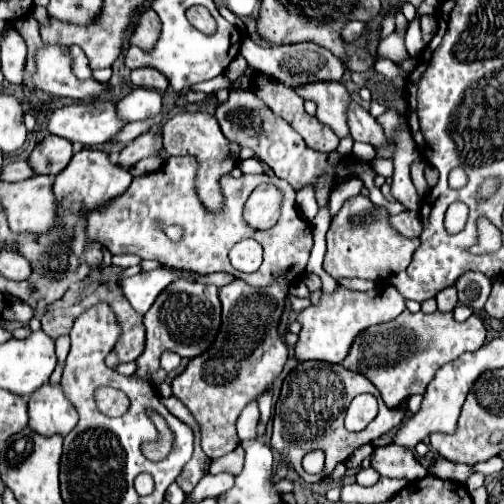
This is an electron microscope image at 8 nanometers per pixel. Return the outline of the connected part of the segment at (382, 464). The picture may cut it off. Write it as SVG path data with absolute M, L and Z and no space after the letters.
M386 445L386 447L376 447L372 457L370 457L372 467L382 475L382 477L398 477L398 479L422 479L426 477L426 469L416 461L414 453L406 447L400 445Z

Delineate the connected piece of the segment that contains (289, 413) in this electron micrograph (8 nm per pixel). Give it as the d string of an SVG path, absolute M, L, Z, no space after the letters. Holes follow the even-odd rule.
M304 361L304 363L298 363L284 379L284 385L282 385L278 403L276 403L276 413L274 413L272 447L278 449L284 457L288 455L290 465L296 469L296 473L306 483L316 483L316 481L324 479L338 463L346 461L354 449L382 437L392 427L398 427L402 423L402 419L404 419L404 413L388 409L384 405L378 389L364 375L354 373L342 365L330 365L324 361ZM360 393L372 393L378 399L380 411L378 411L378 417L374 419L374 423L370 423L366 427L366 431L352 433L344 427L344 417L346 417L346 409L348 409L352 397L360 395ZM312 449L322 449L326 453L324 471L318 475L310 475L302 469L302 457Z

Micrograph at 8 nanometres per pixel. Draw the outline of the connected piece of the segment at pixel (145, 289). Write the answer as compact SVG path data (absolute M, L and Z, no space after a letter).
M162 267L162 269L148 271L148 273L142 271L134 277L124 277L118 281L118 287L122 295L128 299L128 303L132 305L132 309L144 315L154 303L154 299L160 295L160 291L166 289L176 279L178 279L176 273Z

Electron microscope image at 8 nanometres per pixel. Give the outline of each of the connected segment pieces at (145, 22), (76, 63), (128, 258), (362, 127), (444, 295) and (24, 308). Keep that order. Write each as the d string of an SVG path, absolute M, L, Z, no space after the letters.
M144 9L138 17L138 23L128 39L130 45L142 47L142 49L150 49L154 47L154 39L158 39L160 33L160 19L152 9Z
M76 45L70 47L70 59L72 59L72 71L74 71L74 75L78 79L92 77L92 71L88 67L88 59L86 59L86 55L84 55L84 51L80 47L76 47Z
M131 254L114 255L112 257L112 264L122 268L138 265L141 261L142 259L140 257Z
M350 103L350 107L348 107L348 125L350 125L350 133L352 133L354 141L370 143L374 149L382 149L382 147L390 145L390 141L386 139L382 127L376 123L376 119L362 105Z
M452 287L450 291L442 291L440 293L440 299L438 299L438 309L440 311L452 311L458 303L458 297L456 297L456 289Z
M12 303L4 307L4 319L6 321L18 321L22 325L28 325L28 321L34 317L34 311L24 303Z

